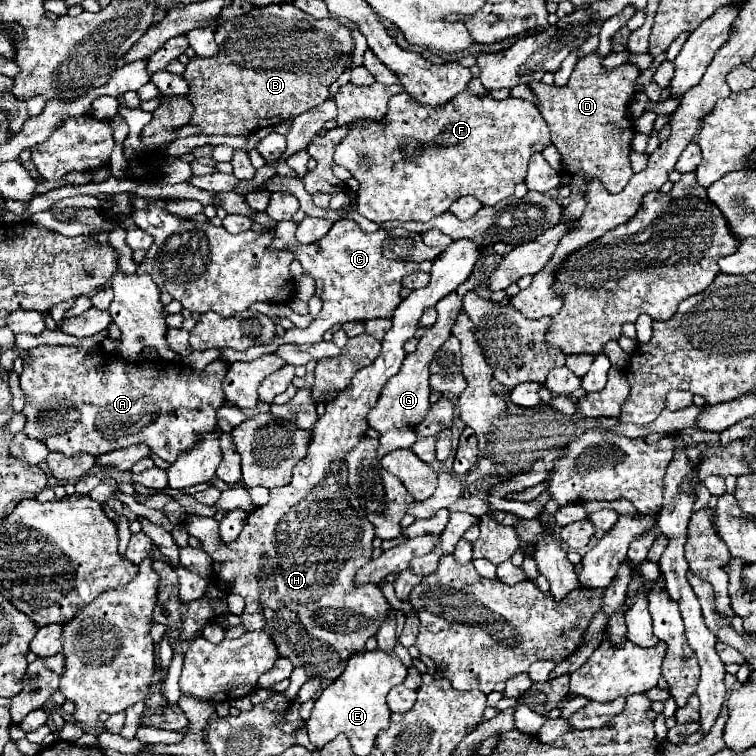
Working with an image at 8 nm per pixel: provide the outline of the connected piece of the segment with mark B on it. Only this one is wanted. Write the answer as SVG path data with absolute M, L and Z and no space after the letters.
M293 4L253 8L237 20L221 24L221 28L215 30L215 42L219 52L211 58L191 58L183 78L191 84L191 94L187 98L195 106L191 124L199 126L203 134L219 136L249 136L261 128L277 126L311 108L317 108L329 98L329 84L343 74L347 54L353 48L351 32L341 20L317 20Z

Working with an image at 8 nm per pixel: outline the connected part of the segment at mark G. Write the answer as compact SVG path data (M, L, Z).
M473 272L457 290L453 290L451 294L447 294L443 300L437 302L437 322L423 330L419 336L419 346L413 354L407 354L405 360L403 360L403 366L401 370L397 372L397 376L393 376L389 380L389 384L385 384L385 388L381 390L381 396L377 400L377 404L371 408L369 416L367 416L367 422L373 430L379 432L379 448L377 448L377 460L381 460L385 454L393 452L393 450L399 450L399 448L411 448L415 444L415 432L413 428L417 424L421 424L421 420L425 420L427 412L429 412L429 394L431 394L431 388L429 388L429 364L435 356L435 352L441 348L441 344L451 336L451 328L455 324L455 318L457 314L461 312L461 300L465 296L465 292L473 290L475 286L479 286L489 274L487 272Z

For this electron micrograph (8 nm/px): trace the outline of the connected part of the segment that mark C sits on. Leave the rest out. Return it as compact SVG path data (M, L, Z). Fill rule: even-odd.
M337 220L333 228L317 242L313 244L299 244L295 238L297 224L295 222L279 222L275 228L275 240L273 248L277 250L289 250L295 254L295 258L301 262L303 270L311 274L317 282L317 296L323 300L323 308L319 316L313 320L309 328L291 328L287 336L275 336L269 344L253 346L246 351L237 351L232 348L220 349L222 359L228 363L236 361L249 362L260 358L265 354L272 354L281 344L315 344L323 340L323 334L331 330L337 322L349 322L359 320L367 322L373 318L391 318L393 310L401 302L401 278L405 274L417 272L417 262L405 262L405 260L389 260L383 256L383 240L387 232L381 228L373 234L365 234L357 222L353 220Z

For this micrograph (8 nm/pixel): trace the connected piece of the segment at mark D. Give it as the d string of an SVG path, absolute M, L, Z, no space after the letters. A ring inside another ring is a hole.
M589 54L581 58L567 82L567 86L547 86L543 82L531 82L529 86L541 100L539 112L547 126L553 128L551 140L561 154L563 172L571 176L569 188L573 192L587 190L587 178L599 178L609 192L621 192L633 176L629 164L633 122L627 116L629 102L635 94L635 78L639 70L631 64L607 70L601 66L601 56ZM629 132L629 136L625 136Z

